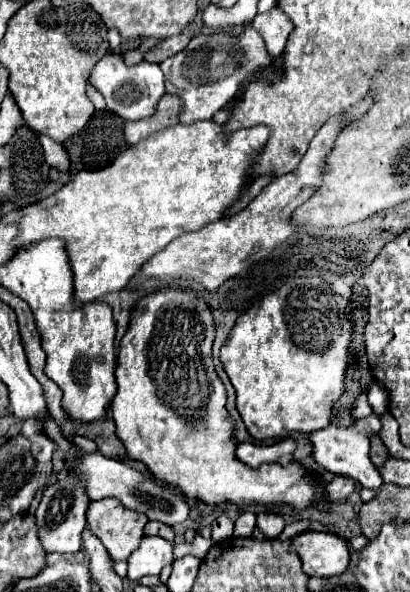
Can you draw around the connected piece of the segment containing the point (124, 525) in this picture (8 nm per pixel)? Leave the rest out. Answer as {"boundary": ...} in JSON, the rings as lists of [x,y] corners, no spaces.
{"boundary":[[[115,497],[91,501],[87,509],[87,525],[91,533],[101,539],[115,561],[125,561],[139,547],[147,521],[145,513],[125,509]]]}

